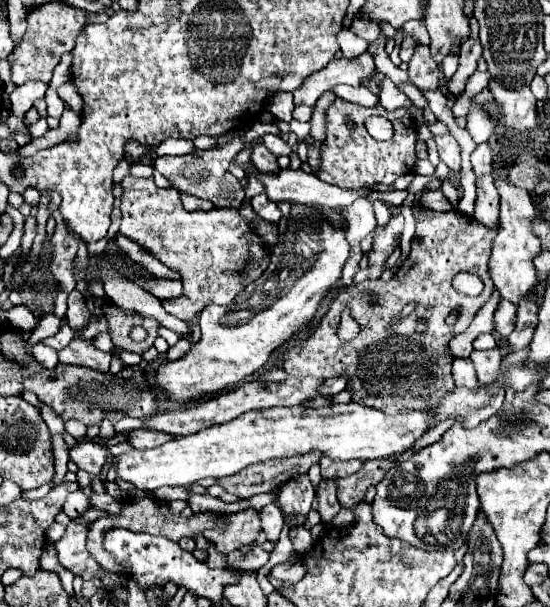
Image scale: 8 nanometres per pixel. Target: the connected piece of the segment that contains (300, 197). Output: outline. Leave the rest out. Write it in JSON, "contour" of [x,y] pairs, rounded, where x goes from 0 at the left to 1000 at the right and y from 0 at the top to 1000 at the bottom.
{"contour":[[[509,280],[505,290],[476,290],[476,283],[462,283],[462,290],[480,303],[484,323],[495,333],[531,333],[531,336],[589,336],[589,339],[636,339],[651,326],[669,326],[676,310],[651,310],[644,316],[622,313],[611,306],[575,293],[571,287],[556,287],[549,280]]]}

